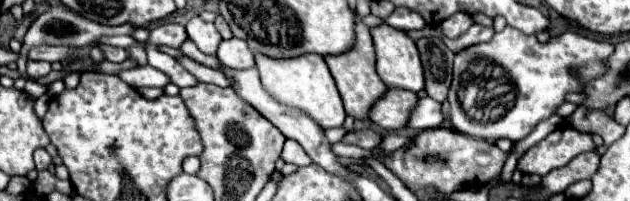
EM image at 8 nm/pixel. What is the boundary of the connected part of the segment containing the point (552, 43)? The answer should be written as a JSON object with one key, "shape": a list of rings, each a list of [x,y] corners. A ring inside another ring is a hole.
{"shape":[[[506,27],[488,43],[476,43],[464,51],[458,51],[454,57],[452,85],[448,93],[450,119],[452,127],[460,133],[466,133],[476,139],[496,141],[506,137],[510,141],[520,141],[534,131],[534,127],[556,113],[556,109],[566,101],[568,93],[582,93],[584,85],[592,79],[598,79],[608,71],[608,57],[614,52],[614,45],[606,41],[594,41],[580,33],[566,31],[558,37],[552,37],[546,43],[540,43],[536,35],[524,35],[514,27]]]}

